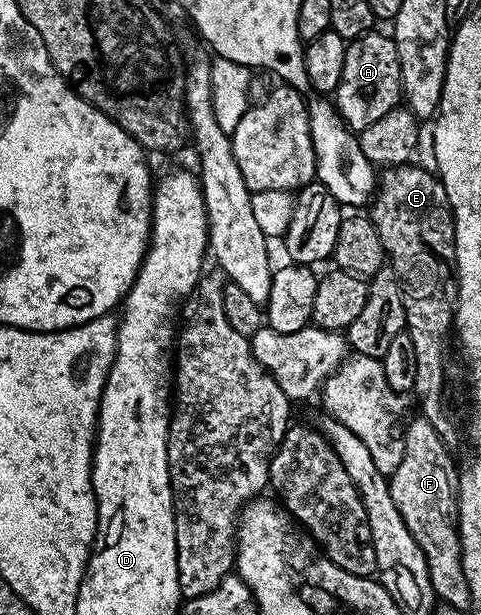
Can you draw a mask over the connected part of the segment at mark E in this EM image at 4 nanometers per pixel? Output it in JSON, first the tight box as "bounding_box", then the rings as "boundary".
{"bounding_box":[371,163,457,443],"boundary":[[[410,163],[407,165],[395,165],[386,168],[380,174],[379,184],[375,196],[371,201],[371,220],[373,226],[379,231],[379,239],[383,239],[383,247],[385,248],[385,255],[388,264],[395,271],[397,282],[401,288],[401,298],[403,299],[403,311],[405,312],[405,328],[411,339],[411,343],[415,343],[415,383],[412,387],[412,392],[417,393],[417,397],[421,400],[421,409],[419,409],[420,416],[425,417],[431,423],[431,427],[435,427],[435,431],[447,443],[453,443],[457,437],[457,425],[453,422],[453,417],[449,414],[449,405],[445,402],[445,356],[449,353],[449,341],[451,345],[451,334],[454,332],[453,328],[453,311],[455,308],[455,262],[453,256],[455,255],[455,235],[453,234],[453,209],[449,205],[449,196],[443,187],[440,177],[434,175],[428,168],[422,167],[417,163]]]}

